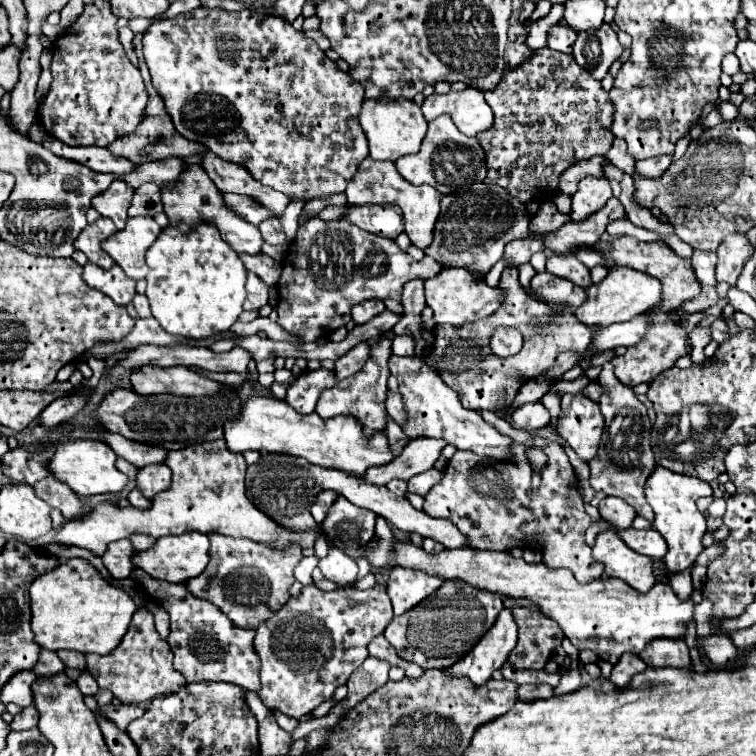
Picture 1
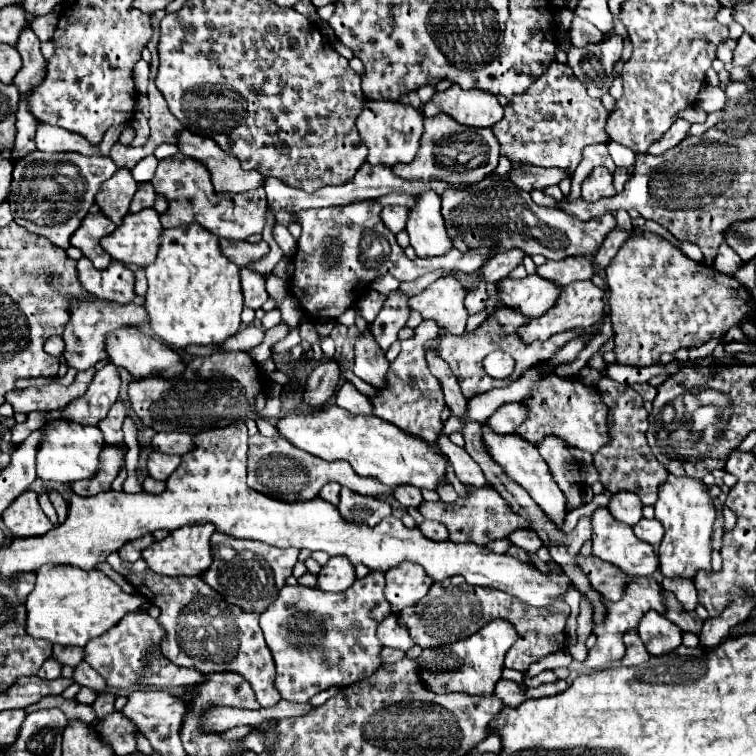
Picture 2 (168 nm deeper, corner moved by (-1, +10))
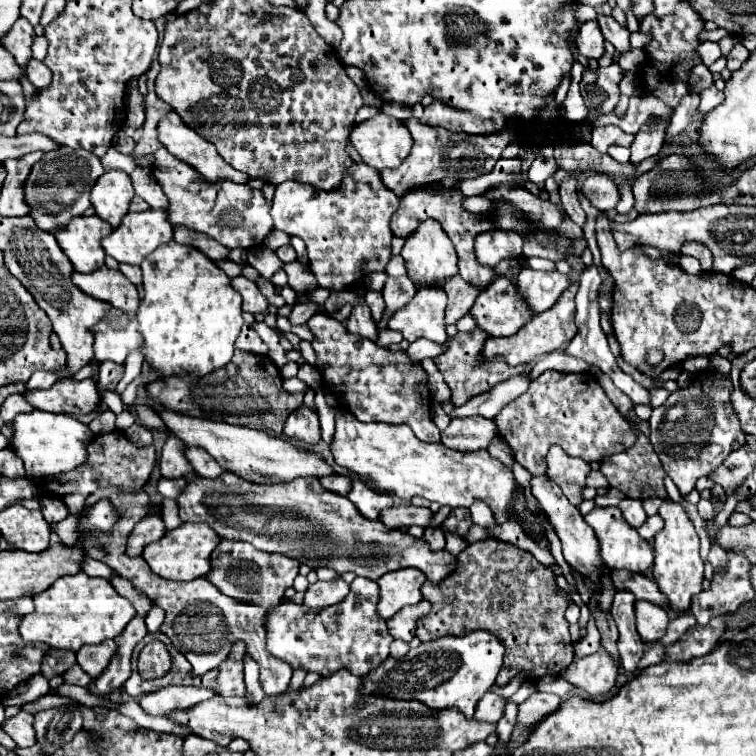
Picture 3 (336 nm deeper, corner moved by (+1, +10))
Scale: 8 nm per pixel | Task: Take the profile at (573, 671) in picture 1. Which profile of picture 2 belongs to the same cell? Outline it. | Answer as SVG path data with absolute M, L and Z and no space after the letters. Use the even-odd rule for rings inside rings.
M557 680L553 684L543 684L537 688L527 688L527 698L543 698L543 696L555 696L561 690L567 690L567 682L565 680Z

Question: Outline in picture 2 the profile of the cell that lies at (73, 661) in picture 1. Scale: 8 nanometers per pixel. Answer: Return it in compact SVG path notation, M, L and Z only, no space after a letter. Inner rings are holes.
M53 646L53 658L63 666L75 668L83 660L83 648L79 648L79 646Z

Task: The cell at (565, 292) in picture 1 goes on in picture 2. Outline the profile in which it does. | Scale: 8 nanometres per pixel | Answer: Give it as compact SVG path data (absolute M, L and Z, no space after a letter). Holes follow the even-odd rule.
M537 274L527 276L523 280L503 278L497 286L497 292L487 300L487 314L491 316L499 306L521 312L525 318L533 320L543 316L559 296L559 290L551 286L551 282L543 282Z

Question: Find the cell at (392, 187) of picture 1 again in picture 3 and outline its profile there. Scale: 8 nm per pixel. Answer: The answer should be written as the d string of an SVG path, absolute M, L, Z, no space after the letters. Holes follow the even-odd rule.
M427 218L425 222L421 222L417 226L417 230L413 234L409 234L409 238L405 240L405 246L401 250L401 256L405 258L407 276L413 282L417 282L417 284L433 286L435 282L451 278L451 276L457 274L457 254L455 254L455 248L451 244L451 240L443 234L441 224L435 218Z

